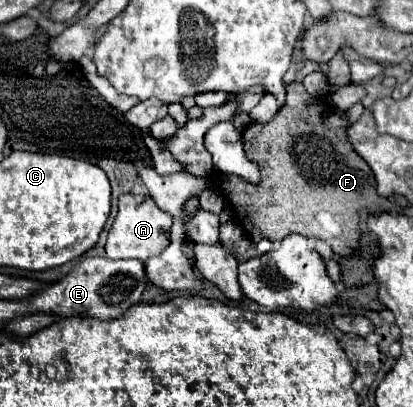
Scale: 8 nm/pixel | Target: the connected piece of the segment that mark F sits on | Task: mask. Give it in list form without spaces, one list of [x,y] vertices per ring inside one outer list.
[[[294,80],[286,86],[286,104],[278,110],[278,114],[266,122],[256,124],[252,122],[244,130],[244,150],[246,156],[258,162],[262,180],[260,184],[240,184],[240,178],[220,174],[216,178],[216,188],[222,196],[232,204],[236,220],[246,230],[252,242],[260,242],[262,238],[268,240],[282,240],[288,234],[300,234],[306,238],[320,238],[326,242],[346,242],[346,240],[360,240],[360,220],[366,214],[376,210],[390,212],[392,202],[382,198],[376,192],[376,178],[370,166],[354,152],[352,144],[346,138],[346,130],[328,130],[322,126],[322,112],[328,112],[326,106],[320,104],[306,104],[310,100],[308,92],[304,90],[302,82]]]

